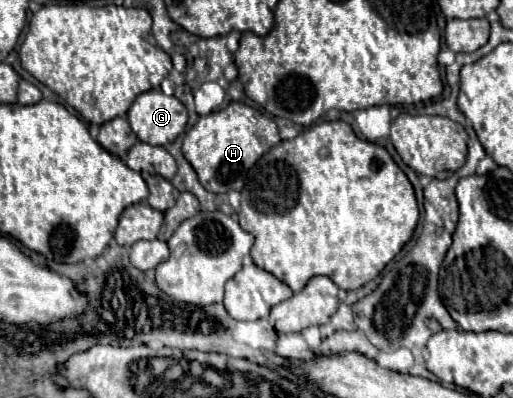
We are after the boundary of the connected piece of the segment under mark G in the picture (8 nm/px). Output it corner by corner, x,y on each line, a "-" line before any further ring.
149,90
135,98
127,112
127,120
141,142
163,146
185,130
187,110
175,96

